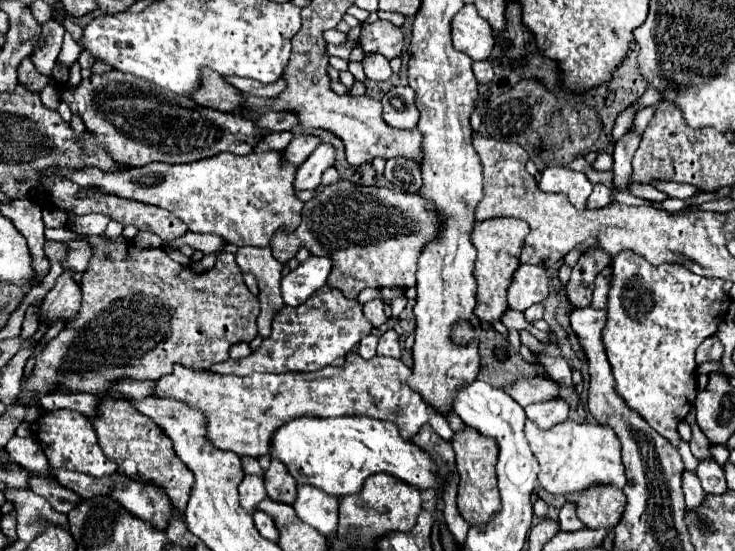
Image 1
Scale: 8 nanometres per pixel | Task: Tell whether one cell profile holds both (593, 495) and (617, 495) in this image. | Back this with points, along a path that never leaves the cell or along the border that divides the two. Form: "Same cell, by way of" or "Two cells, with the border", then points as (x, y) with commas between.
Same cell, by way of (596, 491)

